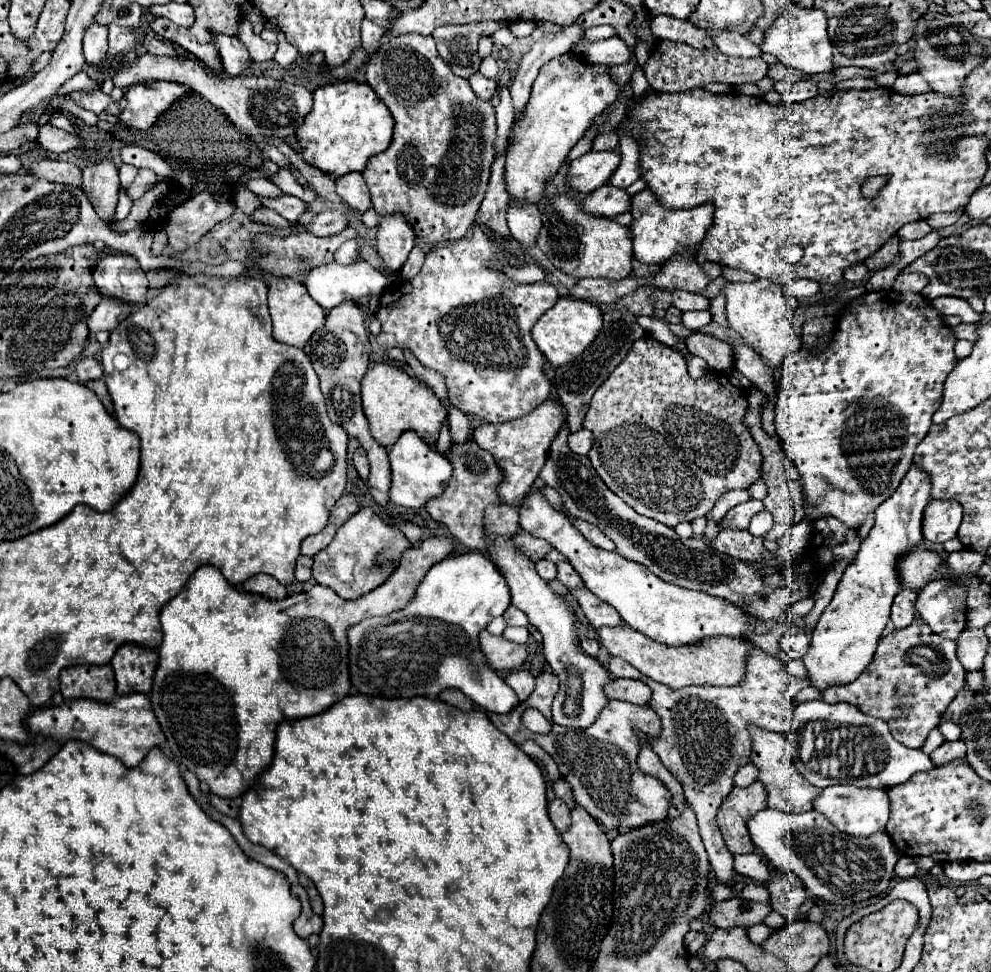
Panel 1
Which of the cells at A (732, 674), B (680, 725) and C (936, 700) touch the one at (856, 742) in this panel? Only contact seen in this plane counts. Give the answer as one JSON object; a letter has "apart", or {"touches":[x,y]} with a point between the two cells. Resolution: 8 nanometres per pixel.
{"A":"apart","B":{"touches":[789,718]},"C":{"touches":[874,717]}}

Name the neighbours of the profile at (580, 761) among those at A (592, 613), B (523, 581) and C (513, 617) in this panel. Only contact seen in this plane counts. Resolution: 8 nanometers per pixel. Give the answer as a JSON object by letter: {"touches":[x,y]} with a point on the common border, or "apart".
{"A":"apart","B":{"touches":[568,726]},"C":"apart"}

